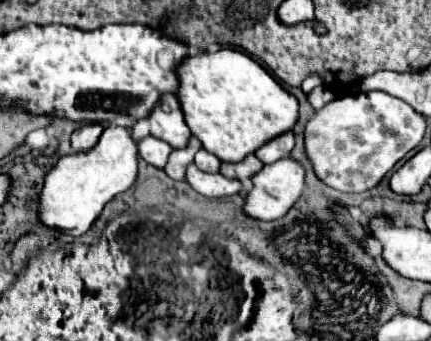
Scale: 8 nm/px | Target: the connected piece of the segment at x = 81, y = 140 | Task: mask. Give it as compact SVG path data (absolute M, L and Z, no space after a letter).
M99 123L85 125L85 127L77 129L77 131L71 135L73 151L91 151L91 149L97 145L97 139L101 137L101 131L103 131L103 127L101 127Z

